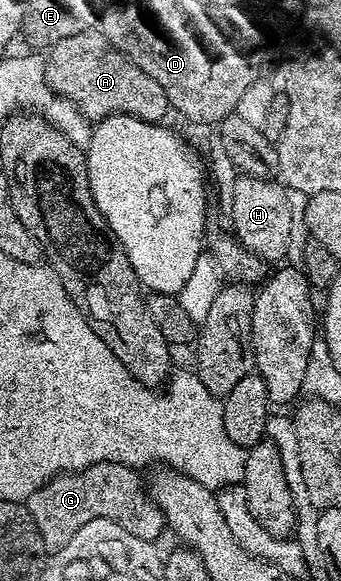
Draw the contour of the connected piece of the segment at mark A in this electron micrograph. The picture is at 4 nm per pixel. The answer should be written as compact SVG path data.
M100 31L71 34L54 48L48 49L45 61L45 81L55 94L67 98L90 122L100 122L109 116L130 116L148 124L160 124L171 112L171 105L163 86L143 74L117 49L106 42Z

